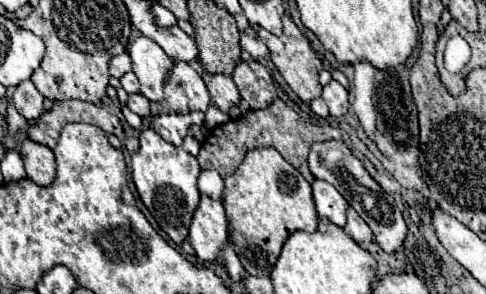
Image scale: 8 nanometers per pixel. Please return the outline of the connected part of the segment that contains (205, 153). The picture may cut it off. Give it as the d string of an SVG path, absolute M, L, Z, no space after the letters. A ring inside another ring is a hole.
M277 98L265 110L249 110L247 114L239 116L237 120L229 120L225 124L215 126L207 134L207 138L203 140L201 150L197 154L197 160L199 160L199 166L203 170L215 170L215 172L219 172L221 178L225 178L225 176L231 176L237 170L237 166L241 164L245 152L249 152L253 148L271 146L277 152L281 152L281 156L289 164L293 164L293 168L297 168L305 176L307 182L313 182L315 176L311 174L311 170L307 166L307 152L309 152L311 144L319 142L319 140L341 140L341 142L347 142L349 134L345 130L329 126L329 124L325 124L325 126L311 124L309 120L303 120L293 108L289 108L281 98Z

